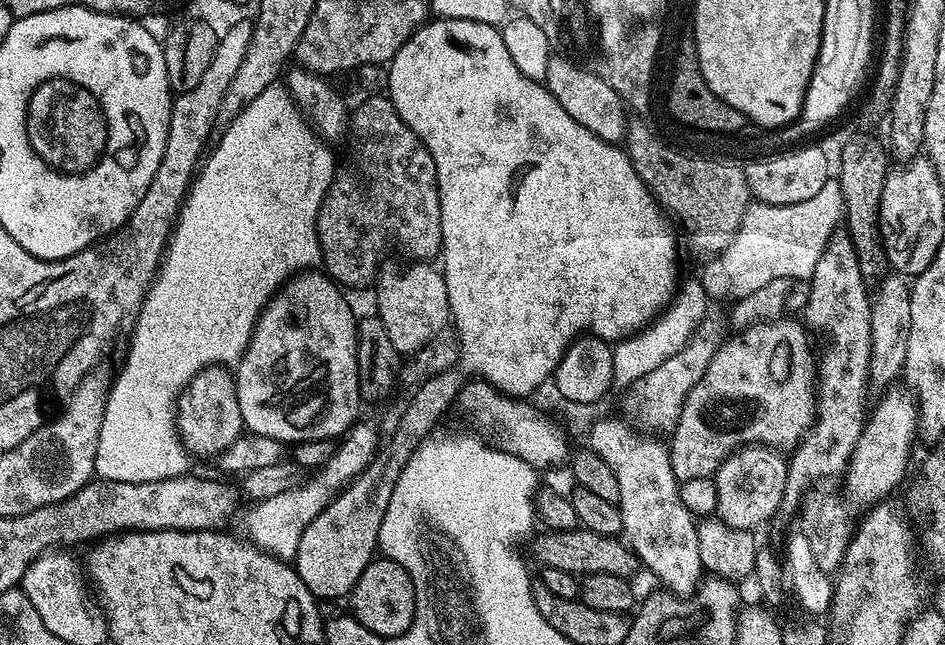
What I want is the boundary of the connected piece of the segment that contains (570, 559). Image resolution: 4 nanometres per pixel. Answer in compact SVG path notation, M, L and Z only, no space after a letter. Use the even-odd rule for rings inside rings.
M583 526L562 530L561 532L544 530L541 533L540 537L537 535L531 541L531 544L533 543L532 556L544 568L566 570L566 574L574 574L578 578L590 574L614 574L625 578L635 577L636 568L638 569L636 554L623 539L594 534Z

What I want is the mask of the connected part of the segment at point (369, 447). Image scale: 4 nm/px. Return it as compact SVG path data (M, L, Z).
M363 422L353 424L343 439L339 441L335 454L324 463L322 470L313 475L316 476L313 480L312 477L305 479L303 484L294 486L282 494L274 494L272 498L257 500L251 505L252 509L244 516L245 534L243 533L243 535L246 537L247 543L253 544L255 548L261 548L263 552L269 552L279 560L295 561L298 544L306 526L314 521L318 514L322 514L338 490L351 483L371 463L377 454L381 440L382 436L380 438L376 433L374 425L363 424Z

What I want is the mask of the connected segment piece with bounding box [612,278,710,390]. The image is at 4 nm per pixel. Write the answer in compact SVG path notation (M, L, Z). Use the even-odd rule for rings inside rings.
M692 278L685 284L683 281L677 287L672 303L648 327L632 333L613 347L615 387L624 388L623 390L631 389L632 385L638 383L643 376L650 374L650 370L662 366L662 362L666 362L670 354L678 354L678 350L682 350L682 346L686 346L688 339L696 333L696 326L701 324L709 313L708 305L710 305L709 296L699 279Z

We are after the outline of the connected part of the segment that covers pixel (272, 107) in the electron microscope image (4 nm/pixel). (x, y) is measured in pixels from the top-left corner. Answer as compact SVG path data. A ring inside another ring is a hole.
M283 83L271 84L258 98L254 98L231 122L223 129L220 141L216 149L207 153L202 167L196 172L191 187L184 198L184 204L180 207L180 215L176 222L168 242L167 249L161 259L156 278L148 289L143 304L135 313L136 325L132 328L132 345L128 348L128 357L124 360L124 369L116 376L116 381L111 381L106 392L104 402L104 417L102 418L102 430L98 434L98 450L96 451L95 475L102 480L114 482L158 482L166 478L185 475L189 471L188 460L190 453L180 441L180 434L176 430L176 410L181 392L187 388L204 368L213 366L235 366L244 357L248 349L250 338L254 334L254 326L258 322L261 312L278 289L291 280L293 276L315 269L321 263L320 243L316 237L316 219L318 210L324 201L324 195L332 187L332 181L337 175L336 160L327 143L321 140L312 130L311 124L304 119L299 108L292 100L287 87Z

